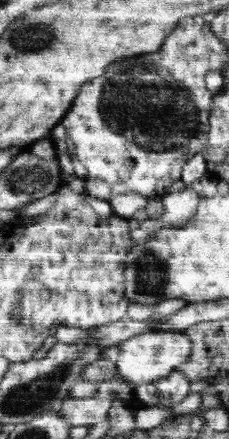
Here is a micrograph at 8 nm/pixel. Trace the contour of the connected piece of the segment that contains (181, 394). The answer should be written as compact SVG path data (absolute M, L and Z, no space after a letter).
M176 370L167 377L137 385L135 392L143 406L169 406L187 399L193 387L191 383L185 372Z

